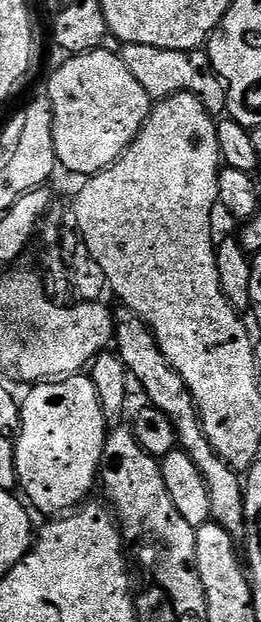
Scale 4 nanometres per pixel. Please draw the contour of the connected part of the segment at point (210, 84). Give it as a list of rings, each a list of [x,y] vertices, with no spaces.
[[[125,44],[122,45],[121,55],[125,66],[129,66],[129,74],[133,74],[133,78],[137,78],[141,86],[145,86],[152,101],[164,100],[165,97],[178,92],[191,92],[199,97],[200,102],[212,114],[218,113],[218,108],[219,111],[226,109],[227,89],[223,79],[215,72],[215,67],[212,66],[206,51],[182,52],[181,50],[165,50],[157,46]]]

